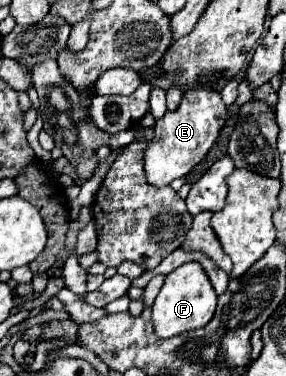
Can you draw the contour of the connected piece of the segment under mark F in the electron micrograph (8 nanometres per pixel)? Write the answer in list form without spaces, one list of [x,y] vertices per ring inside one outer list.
[[[186,262],[178,266],[178,270],[172,270],[154,304],[152,304],[152,322],[154,322],[154,332],[158,338],[172,338],[188,330],[196,330],[206,326],[216,310],[216,292],[210,286],[210,280],[206,278],[206,272],[202,270],[200,262]]]

